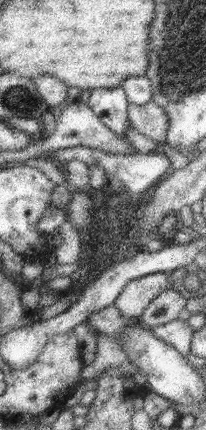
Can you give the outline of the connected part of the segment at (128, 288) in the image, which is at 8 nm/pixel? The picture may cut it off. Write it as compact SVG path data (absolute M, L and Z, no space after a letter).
M152 273L134 279L127 283L113 302L113 307L121 317L137 320L150 304L150 301L161 293L171 289L172 282L169 281L169 273Z

